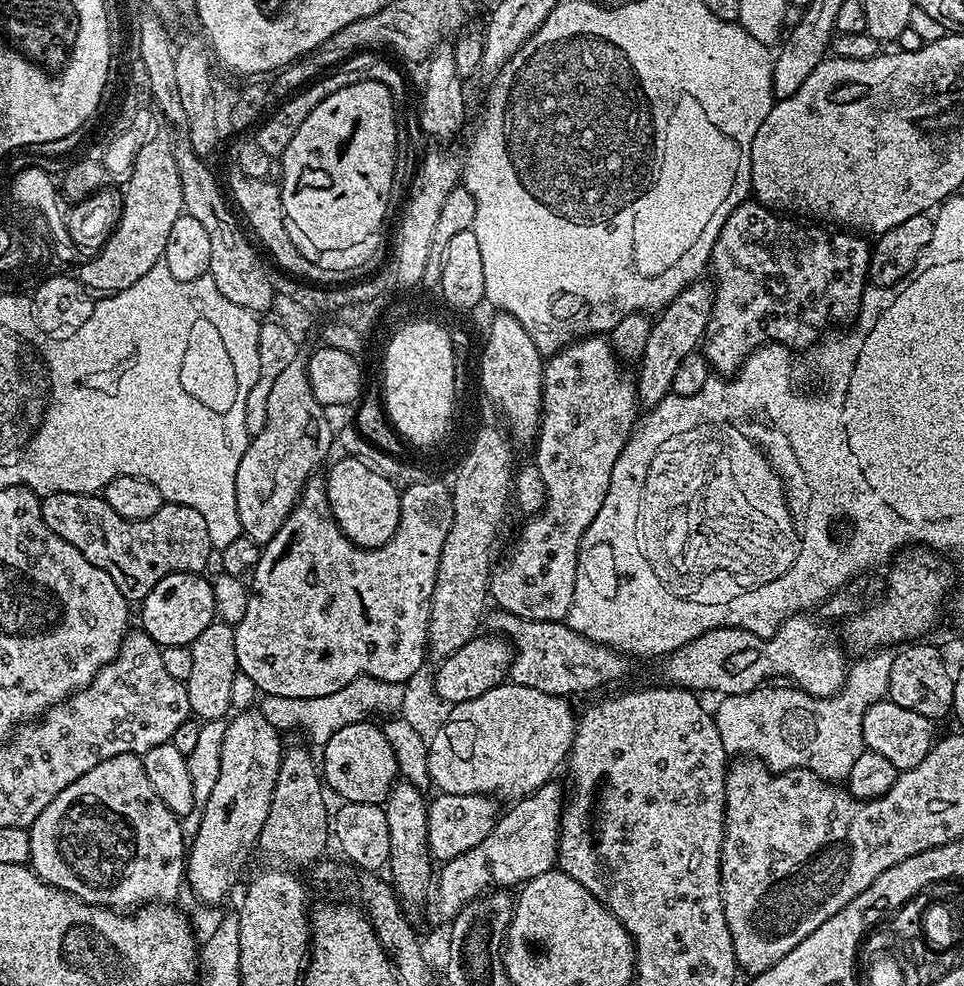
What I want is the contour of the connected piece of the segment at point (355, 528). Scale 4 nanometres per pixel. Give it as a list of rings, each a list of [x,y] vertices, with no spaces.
[[[344,456],[329,472],[326,472],[326,483],[330,510],[346,538],[354,541],[359,548],[377,548],[392,537],[400,521],[401,493],[390,481],[382,478],[382,474],[374,474],[374,470],[369,470],[365,464],[358,462],[353,456]]]

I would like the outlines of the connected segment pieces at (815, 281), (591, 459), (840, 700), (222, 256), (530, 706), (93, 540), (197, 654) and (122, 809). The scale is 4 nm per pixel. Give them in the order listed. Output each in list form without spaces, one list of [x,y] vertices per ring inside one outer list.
[[[749,198],[728,215],[726,222],[722,226],[722,230],[718,234],[718,238],[714,242],[710,257],[710,272],[712,268],[712,276],[716,279],[716,284],[714,283],[710,322],[704,331],[702,353],[705,359],[708,360],[709,365],[711,365],[717,373],[735,374],[739,372],[740,367],[744,365],[744,359],[748,357],[755,348],[760,348],[763,344],[769,342],[773,344],[783,344],[784,347],[789,350],[797,350],[796,348],[806,348],[808,346],[810,348],[831,329],[828,328],[831,324],[844,324],[847,320],[848,323],[855,321],[856,313],[859,312],[860,299],[864,297],[864,289],[869,283],[868,263],[870,262],[870,254],[872,253],[869,241],[864,241],[867,239],[865,239],[863,235],[857,234],[852,230],[833,230],[828,226],[815,228],[812,224],[795,224],[794,221],[787,220],[784,216],[787,215],[767,208],[765,204]]]
[[[600,334],[585,337],[585,340],[573,339],[559,352],[547,357],[540,431],[534,441],[534,463],[542,474],[542,482],[546,482],[546,502],[537,516],[523,521],[524,529],[517,534],[512,553],[505,558],[504,565],[501,568],[499,565],[490,576],[490,596],[495,607],[524,620],[563,621],[567,617],[574,598],[580,543],[590,522],[594,522],[598,510],[602,510],[606,490],[610,490],[614,462],[618,462],[618,454],[622,454],[638,424],[638,397],[633,373],[623,368],[625,365],[612,351],[611,339]]]
[[[864,668],[857,680],[845,679],[844,687],[835,696],[809,696],[795,694],[784,696],[781,700],[747,701],[748,712],[715,713],[718,734],[722,734],[724,748],[730,754],[743,754],[748,758],[764,761],[776,772],[788,772],[791,768],[805,768],[829,782],[840,782],[850,774],[850,766],[854,766],[858,754],[866,751],[862,738],[862,718],[866,718],[866,710],[874,706],[874,702],[885,699],[890,686],[890,670],[881,668]]]
[[[187,138],[175,141],[172,144],[172,153],[174,162],[178,162],[178,178],[182,178],[184,212],[198,218],[198,222],[202,222],[210,238],[208,271],[214,278],[214,286],[218,286],[218,290],[222,290],[222,294],[226,294],[226,298],[230,298],[230,302],[235,302],[237,306],[257,314],[267,313],[274,299],[272,280],[268,277],[263,262],[260,261],[261,253],[257,245],[253,243],[249,233],[242,227],[241,221],[234,215],[221,181],[220,184],[216,181],[215,174],[204,165],[205,157],[194,152]]]
[[[505,682],[500,684],[494,690],[486,690],[486,694],[478,694],[478,698],[470,698],[461,704],[451,705],[449,717],[446,718],[445,724],[434,738],[428,741],[428,761],[430,762],[430,776],[432,783],[440,792],[449,792],[450,794],[491,794],[496,796],[512,796],[519,798],[528,796],[534,790],[538,790],[542,785],[549,783],[556,772],[556,767],[563,765],[568,759],[568,751],[572,748],[574,734],[576,733],[577,713],[572,713],[569,701],[563,696],[554,694],[544,694],[542,690],[530,690],[530,686],[522,686]]]
[[[49,492],[41,499],[40,509],[44,525],[54,530],[58,538],[70,542],[86,562],[94,562],[98,570],[106,570],[110,582],[122,590],[129,602],[143,602],[146,594],[170,574],[203,573],[206,558],[213,550],[206,518],[190,506],[166,502],[150,518],[127,520],[110,510],[103,495]]]
[[[220,618],[213,620],[212,624],[206,626],[206,630],[202,630],[202,634],[198,634],[198,638],[194,638],[194,642],[190,645],[194,663],[190,678],[186,682],[188,697],[192,716],[204,722],[223,720],[233,711],[232,691],[236,688],[236,676],[238,680],[236,630],[231,623],[223,624],[222,620]]]
[[[127,752],[126,754],[118,754],[114,758],[100,760],[98,766],[94,766],[94,770],[82,774],[82,778],[78,778],[78,782],[66,786],[66,790],[62,790],[62,794],[58,794],[58,798],[54,798],[54,802],[50,802],[50,806],[46,806],[46,810],[42,810],[42,814],[38,814],[38,818],[28,829],[30,867],[38,878],[42,878],[50,886],[54,886],[58,890],[69,892],[71,896],[77,896],[82,902],[97,904],[103,908],[128,910],[133,906],[143,905],[145,902],[175,901],[175,896],[182,891],[182,885],[176,881],[176,878],[172,878],[176,872],[164,872],[168,876],[166,880],[164,880],[164,874],[162,874],[164,866],[162,866],[162,850],[160,850],[160,810],[158,808],[164,804],[158,804],[152,798],[155,792],[150,792],[151,784],[146,784],[146,776],[142,776],[143,768],[132,766],[132,760],[136,756],[137,753],[135,752]]]

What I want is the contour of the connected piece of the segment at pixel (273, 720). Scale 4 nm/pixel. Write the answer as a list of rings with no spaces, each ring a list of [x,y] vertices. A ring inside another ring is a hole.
[[[359,676],[334,694],[321,698],[287,698],[272,695],[261,699],[260,711],[268,722],[281,732],[302,728],[318,745],[323,746],[343,726],[363,723],[372,714],[388,716],[388,686],[390,682],[373,676]]]

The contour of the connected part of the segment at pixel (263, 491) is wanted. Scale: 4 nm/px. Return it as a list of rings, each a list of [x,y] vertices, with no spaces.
[[[297,358],[284,366],[282,374],[274,381],[270,396],[266,398],[266,422],[262,432],[251,437],[248,449],[242,454],[242,462],[238,462],[236,475],[236,501],[238,502],[238,522],[240,531],[255,544],[266,545],[278,530],[282,530],[282,522],[290,514],[290,510],[298,502],[304,483],[314,475],[316,468],[328,456],[328,451],[334,448],[334,428],[328,421],[329,413],[324,405],[314,398],[314,390],[310,390],[308,365],[303,359]]]

